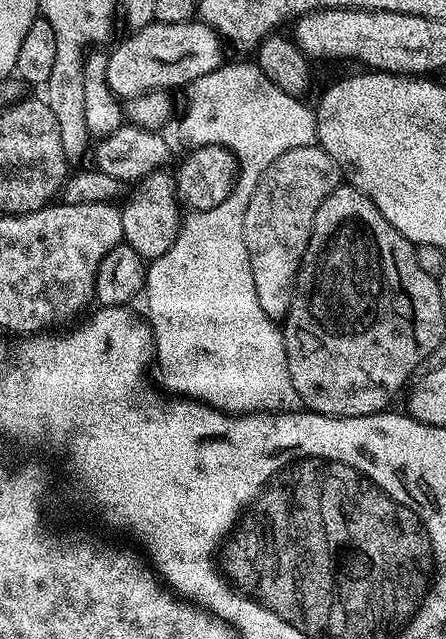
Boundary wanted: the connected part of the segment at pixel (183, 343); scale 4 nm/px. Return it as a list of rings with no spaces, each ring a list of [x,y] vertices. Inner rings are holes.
[[[255,63],[221,64],[220,68],[192,82],[187,93],[190,103],[180,121],[181,135],[192,137],[193,146],[226,147],[236,157],[238,172],[230,195],[226,195],[218,207],[210,207],[210,211],[185,216],[170,251],[147,266],[146,320],[152,327],[152,342],[156,345],[154,365],[160,368],[160,377],[166,388],[173,389],[181,398],[197,401],[222,414],[291,413],[299,410],[302,402],[298,391],[294,391],[294,379],[290,379],[281,326],[268,317],[258,301],[254,271],[250,271],[250,255],[246,251],[244,224],[250,195],[254,195],[254,187],[258,187],[258,179],[262,179],[266,167],[270,167],[274,159],[286,155],[286,151],[294,151],[294,147],[317,144],[316,110],[311,104],[303,105],[300,97],[292,97],[277,85],[272,85]]]

